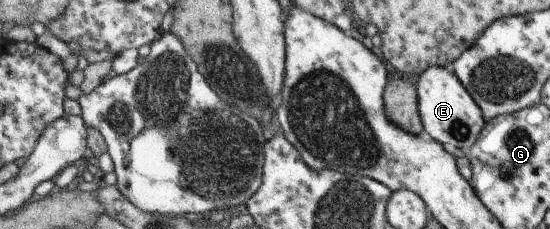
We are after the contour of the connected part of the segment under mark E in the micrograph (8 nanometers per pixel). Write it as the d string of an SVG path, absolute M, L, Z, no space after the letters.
M428 67L418 75L414 87L423 135L458 150L466 151L470 148L483 129L485 121L477 104L469 97L459 80L443 67Z

